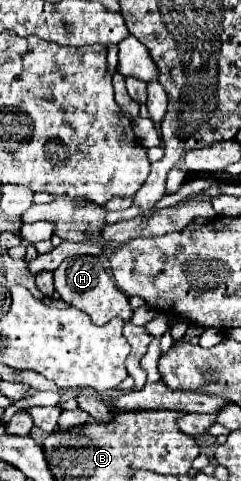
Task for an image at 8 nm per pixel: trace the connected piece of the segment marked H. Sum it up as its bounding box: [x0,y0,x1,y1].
[54,255,134,325]

